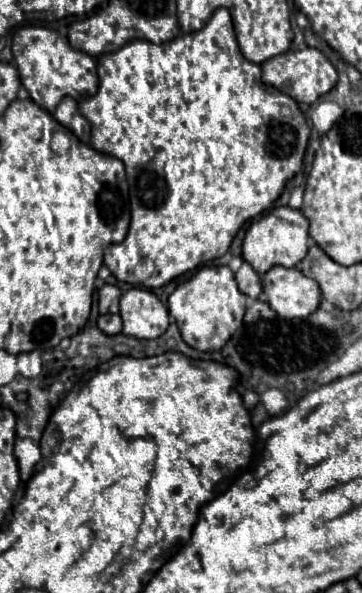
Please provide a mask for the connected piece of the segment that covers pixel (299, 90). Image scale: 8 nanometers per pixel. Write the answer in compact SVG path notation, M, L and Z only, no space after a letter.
M306 47L302 51L288 51L284 55L264 61L262 63L262 81L266 85L272 85L278 91L294 97L294 101L298 101L298 103L312 105L318 101L318 97L326 95L336 85L338 73L332 67L332 63L318 49Z

